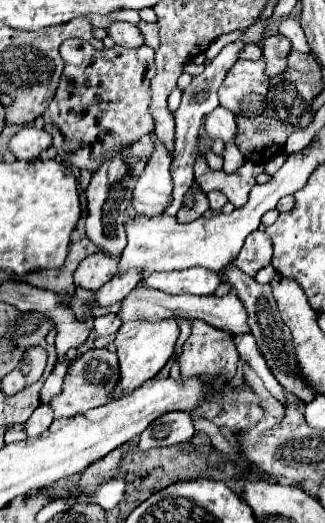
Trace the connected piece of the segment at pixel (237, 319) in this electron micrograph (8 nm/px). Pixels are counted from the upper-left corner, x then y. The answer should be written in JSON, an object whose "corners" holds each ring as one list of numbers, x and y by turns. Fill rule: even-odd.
{"corners":[[137,284,121,302,121,310,117,312,121,322,129,320,161,320,161,318,189,318,189,320,205,320,207,324,221,328,229,334,249,334,251,326,247,326,247,310,235,292,227,296,171,296,153,288,143,288]]}

